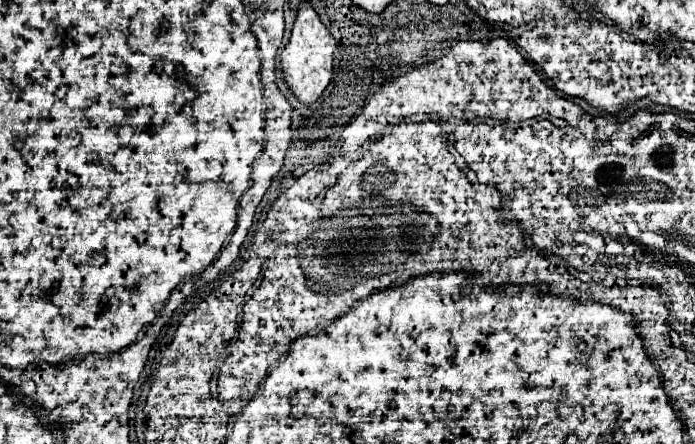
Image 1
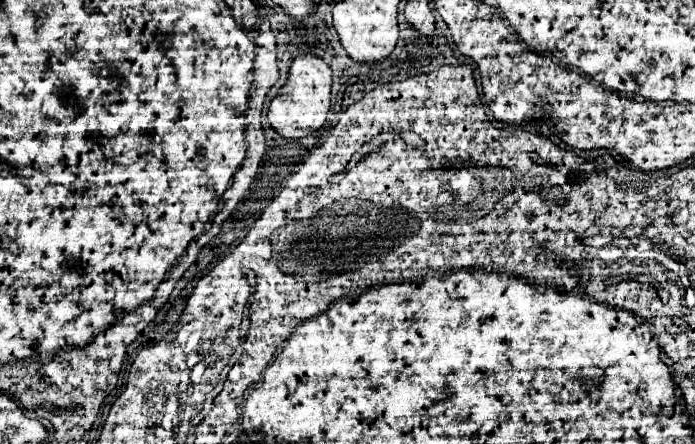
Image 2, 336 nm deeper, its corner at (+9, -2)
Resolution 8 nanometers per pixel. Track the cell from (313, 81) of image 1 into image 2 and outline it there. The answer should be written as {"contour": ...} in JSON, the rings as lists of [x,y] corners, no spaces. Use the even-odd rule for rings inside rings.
{"contour":[[[303,54],[293,60],[285,86],[279,90],[279,96],[273,98],[269,106],[267,120],[269,126],[283,138],[289,140],[303,138],[325,124],[329,106],[331,106],[331,68],[321,58],[313,54]]]}

